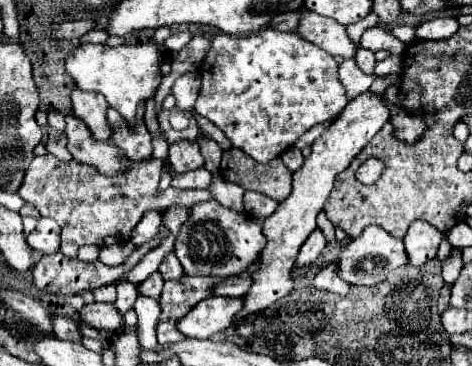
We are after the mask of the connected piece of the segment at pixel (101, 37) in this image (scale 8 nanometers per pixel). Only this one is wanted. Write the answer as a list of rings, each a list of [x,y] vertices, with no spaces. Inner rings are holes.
[[[93,29],[81,38],[80,43],[104,43],[109,37],[106,30]]]

